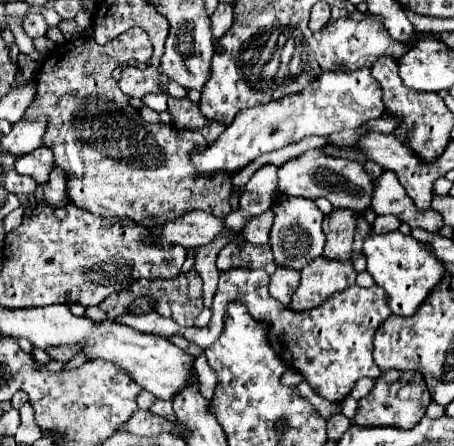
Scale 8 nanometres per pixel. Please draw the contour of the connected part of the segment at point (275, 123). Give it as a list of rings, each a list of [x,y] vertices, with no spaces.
[[[363,67],[351,73],[325,71],[301,93],[241,111],[233,125],[229,125],[223,135],[213,145],[209,145],[209,149],[195,151],[191,155],[193,165],[201,167],[205,173],[213,169],[237,171],[263,153],[299,143],[307,135],[329,135],[333,131],[361,127],[371,119],[379,119],[383,111],[383,91],[371,77],[371,67]]]

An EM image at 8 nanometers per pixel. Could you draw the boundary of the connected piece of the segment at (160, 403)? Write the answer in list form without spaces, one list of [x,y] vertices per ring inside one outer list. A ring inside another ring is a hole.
[[[157,399],[155,405],[151,407],[153,413],[165,417],[169,423],[177,423],[177,417],[175,417],[175,411],[173,411],[173,403],[171,401],[163,401],[163,399]]]

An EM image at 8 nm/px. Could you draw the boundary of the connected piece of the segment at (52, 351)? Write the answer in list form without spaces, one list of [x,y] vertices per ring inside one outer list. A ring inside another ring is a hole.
[[[57,345],[56,347],[49,347],[47,353],[53,359],[61,359],[61,361],[69,361],[76,355],[81,345]]]

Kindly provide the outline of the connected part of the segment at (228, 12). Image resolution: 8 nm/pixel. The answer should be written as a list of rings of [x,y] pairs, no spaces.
[[[219,3],[215,13],[211,15],[211,21],[213,21],[213,33],[215,37],[219,39],[221,35],[225,35],[225,31],[231,27],[233,23],[233,5],[227,5],[227,3]]]

